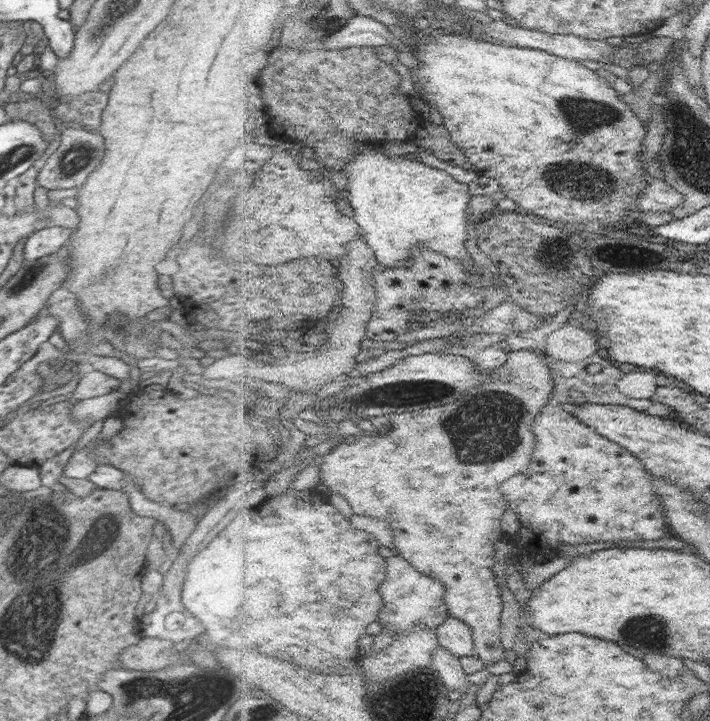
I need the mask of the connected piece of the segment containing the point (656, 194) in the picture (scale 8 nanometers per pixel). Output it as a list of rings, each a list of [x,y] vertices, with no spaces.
[[[651,177],[648,189],[645,190],[641,200],[640,209],[656,210],[658,212],[673,212],[684,204],[684,195],[680,189],[672,187],[665,178]]]

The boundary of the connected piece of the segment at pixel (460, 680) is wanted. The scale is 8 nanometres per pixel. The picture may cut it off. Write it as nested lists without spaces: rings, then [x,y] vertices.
[[[440,645],[435,652],[434,666],[438,672],[442,674],[448,688],[458,690],[460,692],[467,692],[472,689],[472,682],[470,682],[470,674],[466,672],[462,666],[462,657],[454,654],[449,648]]]

